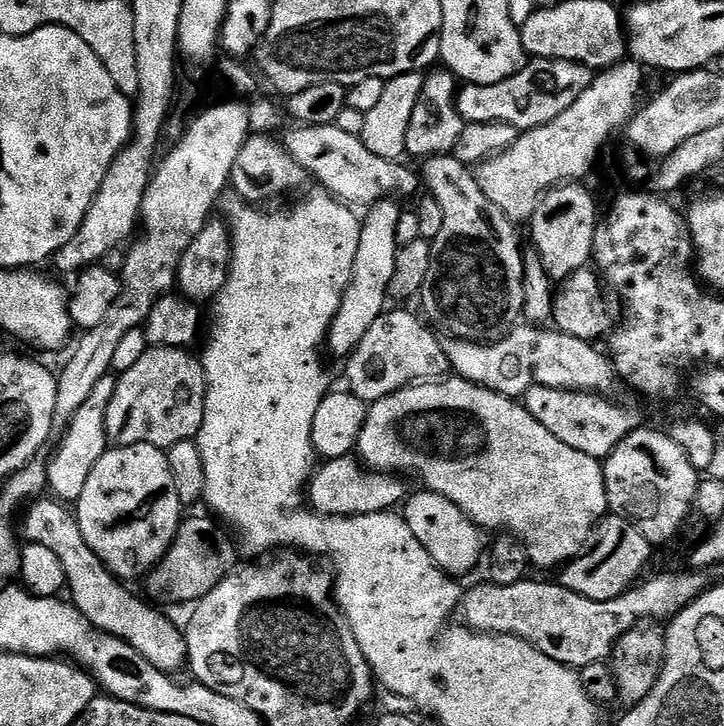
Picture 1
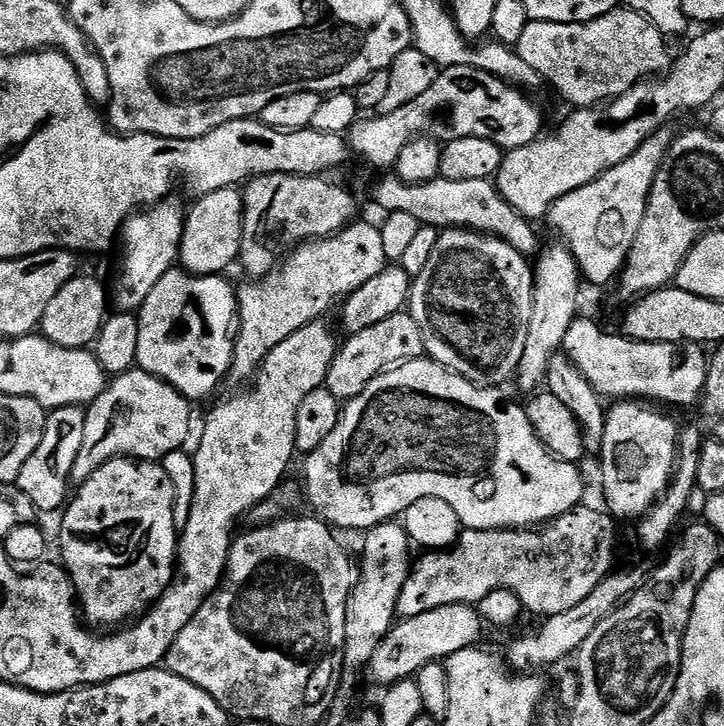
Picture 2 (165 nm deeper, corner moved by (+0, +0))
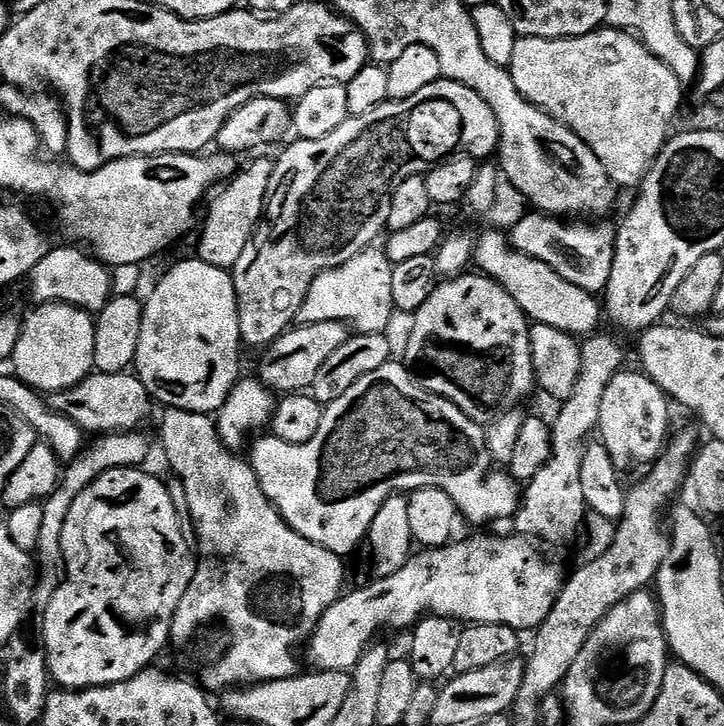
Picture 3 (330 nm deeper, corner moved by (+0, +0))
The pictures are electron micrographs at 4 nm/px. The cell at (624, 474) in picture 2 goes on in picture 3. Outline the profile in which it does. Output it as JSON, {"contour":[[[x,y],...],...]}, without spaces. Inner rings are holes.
{"contour":[[[621,370],[612,379],[610,386],[602,394],[602,410],[598,425],[599,443],[610,450],[610,458],[614,458],[616,467],[627,470],[631,464],[651,465],[664,450],[669,439],[668,404],[669,397],[643,371],[628,372]]]}

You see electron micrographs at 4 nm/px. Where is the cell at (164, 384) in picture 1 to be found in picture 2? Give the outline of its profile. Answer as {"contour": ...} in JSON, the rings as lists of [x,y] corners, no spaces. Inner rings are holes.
{"contour":[[[133,370],[119,373],[93,404],[87,405],[86,434],[82,450],[74,462],[71,483],[85,484],[106,462],[127,458],[160,462],[171,451],[185,447],[192,432],[193,405],[174,386],[149,372]]]}

